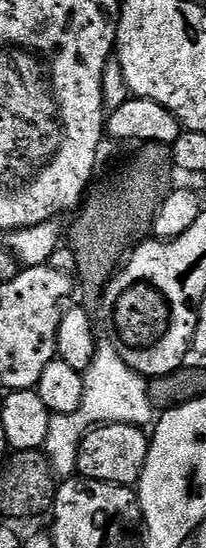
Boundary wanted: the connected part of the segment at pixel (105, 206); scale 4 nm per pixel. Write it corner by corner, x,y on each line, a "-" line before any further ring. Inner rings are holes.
150,142
140,148
143,149
116,174
115,180
108,184
96,183
88,191
81,211
74,217
69,247
76,256
75,272
87,288
102,290
107,287
127,257
152,235
160,206
157,198
171,193
171,175
177,172
172,149
166,144
-
103,196
111,197
103,200

